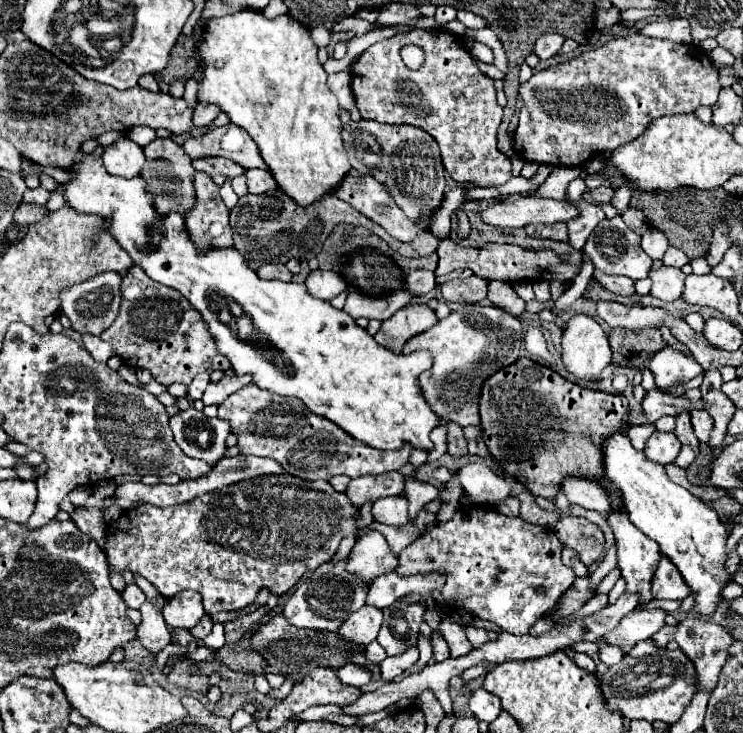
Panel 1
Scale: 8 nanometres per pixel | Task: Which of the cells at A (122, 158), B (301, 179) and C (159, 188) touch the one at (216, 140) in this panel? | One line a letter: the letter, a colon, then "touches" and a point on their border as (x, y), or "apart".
A: apart
B: touches (252, 140)
C: touches (186, 153)

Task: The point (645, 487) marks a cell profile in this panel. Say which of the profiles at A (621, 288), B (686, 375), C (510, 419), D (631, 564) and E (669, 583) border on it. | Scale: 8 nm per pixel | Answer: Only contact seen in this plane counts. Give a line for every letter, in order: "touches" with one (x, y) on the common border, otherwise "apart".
A: apart
B: apart
C: touches (604, 468)
D: touches (643, 533)
E: touches (677, 572)

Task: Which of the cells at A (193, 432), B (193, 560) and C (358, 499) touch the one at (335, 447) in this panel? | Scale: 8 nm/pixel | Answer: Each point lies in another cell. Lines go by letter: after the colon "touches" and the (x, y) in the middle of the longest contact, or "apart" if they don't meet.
A: touches (225, 421)
B: touches (305, 478)
C: touches (373, 473)

